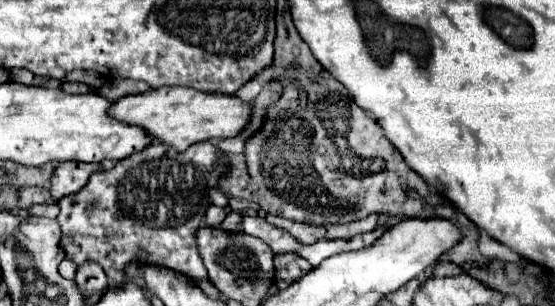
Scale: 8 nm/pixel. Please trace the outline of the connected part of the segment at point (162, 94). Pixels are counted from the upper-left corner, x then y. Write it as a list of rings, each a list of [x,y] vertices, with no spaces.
[[[162,86],[144,94],[132,94],[116,100],[110,114],[128,124],[140,124],[146,132],[156,136],[160,142],[186,150],[188,146],[202,140],[224,140],[238,136],[250,122],[252,108],[248,102],[230,94],[208,94],[190,90],[186,86]]]

